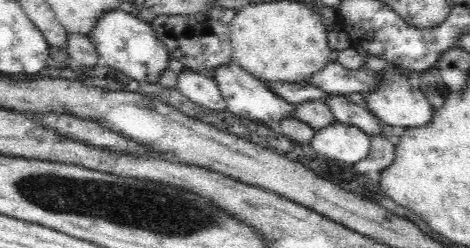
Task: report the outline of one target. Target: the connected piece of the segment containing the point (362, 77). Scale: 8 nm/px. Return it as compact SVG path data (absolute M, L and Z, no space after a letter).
M332 61L322 71L316 71L314 75L310 75L306 83L326 93L332 93L334 97L346 97L348 93L370 93L380 87L380 81L382 77L366 69L364 65L356 71L350 71L342 67L338 61Z

